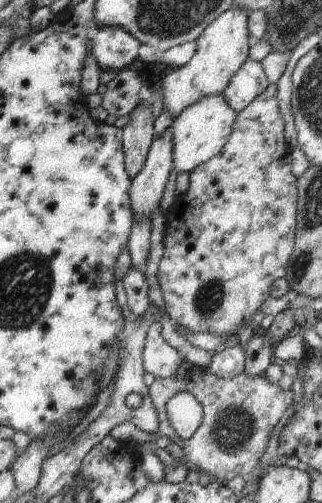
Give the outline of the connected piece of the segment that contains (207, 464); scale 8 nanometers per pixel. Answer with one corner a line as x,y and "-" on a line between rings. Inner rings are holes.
192,366
186,373
184,379
178,380
176,375
160,379
156,378
149,387
149,394
155,405
159,419
159,436
166,435
169,441
179,445
184,452
184,457
197,467
201,473
209,473
212,479
218,479
224,483
234,479
236,476
248,477
257,467
260,458
266,451
268,440
276,431
276,425
282,421
286,409
292,403
292,391
282,391
278,384
268,381
265,374
261,376
249,376
242,372
232,379
222,379
214,375
208,369
200,366
-
188,392
194,395
203,407
203,418
200,427
188,439
181,438
170,425
167,418
166,404
177,393

